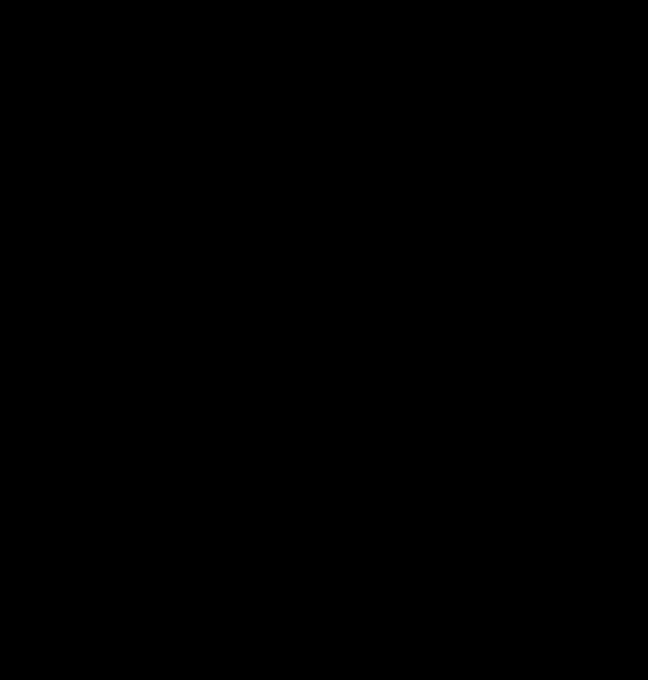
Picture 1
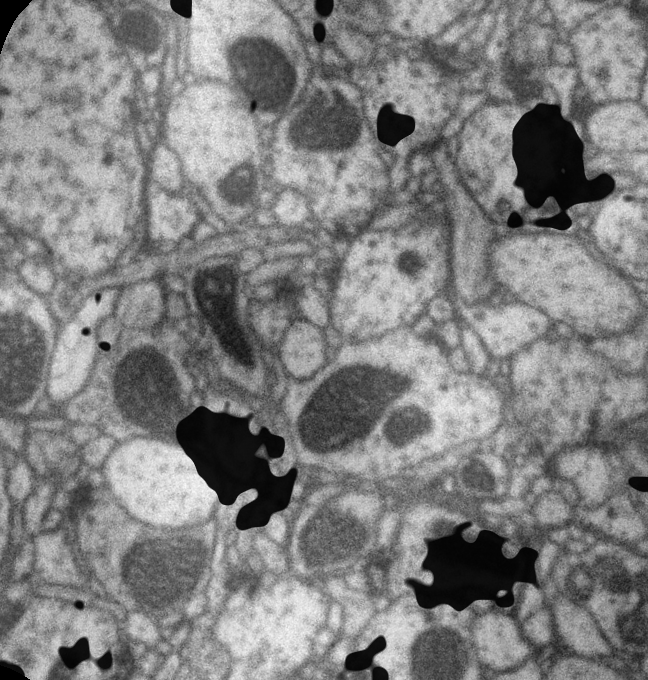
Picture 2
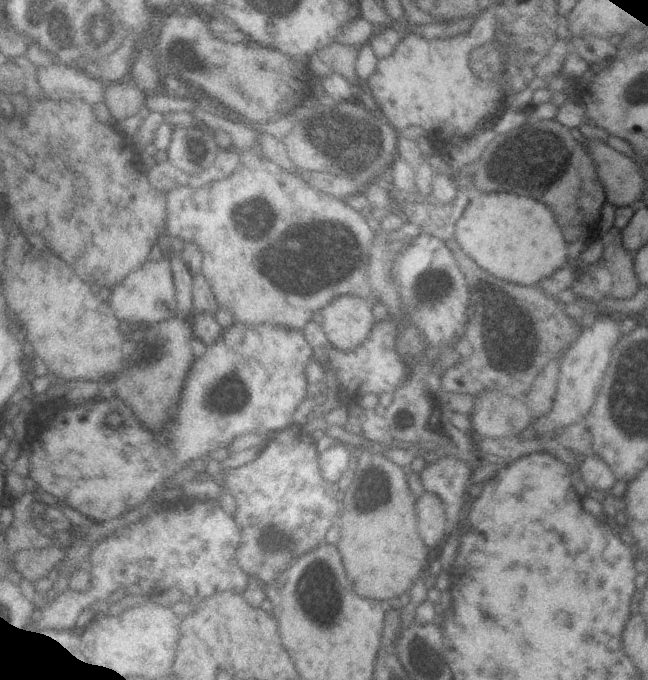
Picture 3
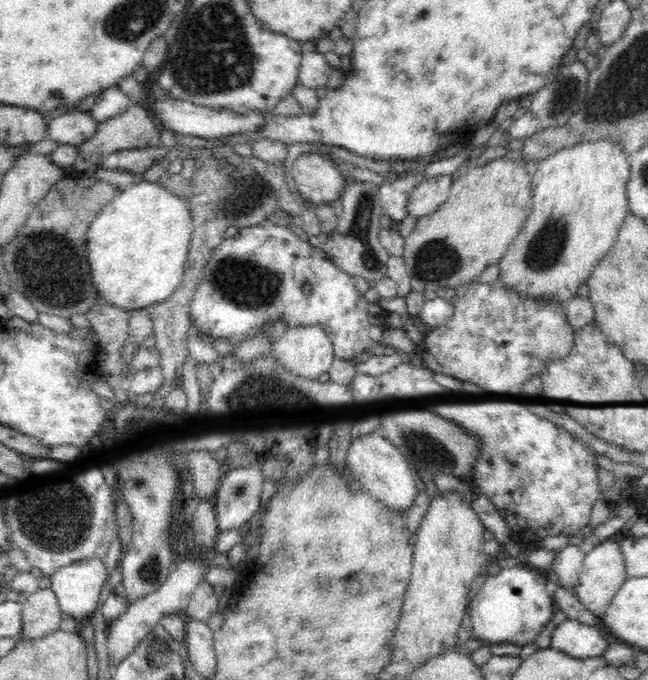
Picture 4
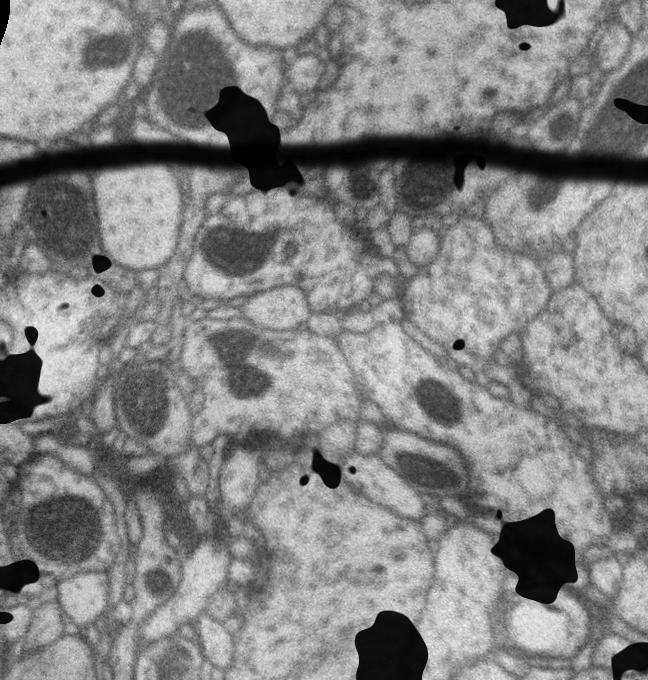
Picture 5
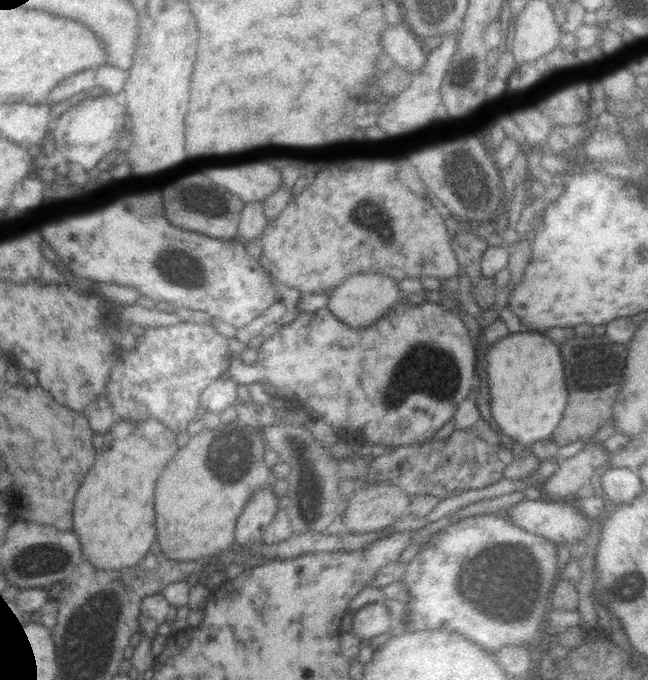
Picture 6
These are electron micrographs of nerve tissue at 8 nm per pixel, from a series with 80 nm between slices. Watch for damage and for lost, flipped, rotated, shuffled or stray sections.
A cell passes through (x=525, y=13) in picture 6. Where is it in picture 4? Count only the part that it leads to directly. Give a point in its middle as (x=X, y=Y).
(x=77, y=588)

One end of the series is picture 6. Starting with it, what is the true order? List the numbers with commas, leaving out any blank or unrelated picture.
6, 5, 4, 3, 2

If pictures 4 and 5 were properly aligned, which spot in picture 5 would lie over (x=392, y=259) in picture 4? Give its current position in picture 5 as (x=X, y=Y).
(x=382, y=178)

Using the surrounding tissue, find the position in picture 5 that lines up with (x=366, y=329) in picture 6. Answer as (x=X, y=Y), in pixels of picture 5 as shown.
(x=280, y=290)

